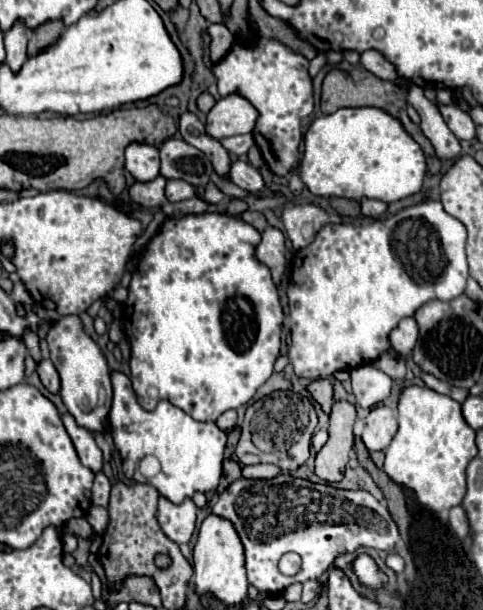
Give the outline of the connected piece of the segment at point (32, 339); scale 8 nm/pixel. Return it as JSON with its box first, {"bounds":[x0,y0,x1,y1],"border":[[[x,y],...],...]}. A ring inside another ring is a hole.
{"bounds":[25,332,41,364],"border":[[[25,332],[25,346],[33,360],[39,364],[41,362],[41,350],[39,350],[39,336],[35,332]]]}

